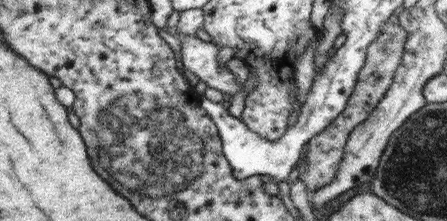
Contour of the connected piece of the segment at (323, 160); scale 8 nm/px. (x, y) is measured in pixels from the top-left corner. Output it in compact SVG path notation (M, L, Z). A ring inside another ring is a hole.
M389 20L384 24L378 37L368 46L365 65L357 76L356 85L343 112L336 116L331 124L326 126L318 135L311 138L305 146L305 151L307 151L306 163L300 162L297 174L309 194L313 194L334 180L341 160L343 160L344 148L349 135L372 113L393 82L393 76L395 76L395 72L403 60L403 49L407 35L408 32L401 25L395 25Z

